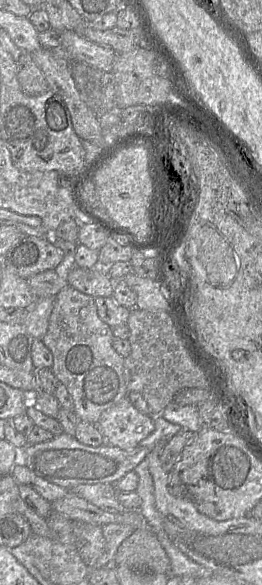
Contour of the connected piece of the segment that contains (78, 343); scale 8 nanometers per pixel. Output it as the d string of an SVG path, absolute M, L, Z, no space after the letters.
M67 285L64 287L55 297L54 297L54 305L53 309L49 318L49 324L48 324L48 329L44 337L41 339L45 346L51 351L53 355L53 365L51 367L51 370L55 377L57 378L59 383L62 383L70 396L72 397L73 401L73 411L75 414L78 416L78 418L81 421L85 421L91 424L96 425L97 422L99 421L99 418L101 414L107 410L108 408L112 407L116 403L118 403L120 400L125 398L127 394L129 393L127 390L127 385L126 381L124 378L124 359L120 354L117 353L117 351L113 348L112 346L112 340L114 338L114 335L112 333L112 328L107 325L105 322L103 322L97 311L97 307L95 304L95 298L87 295L85 293L82 293L75 289L72 286Z

